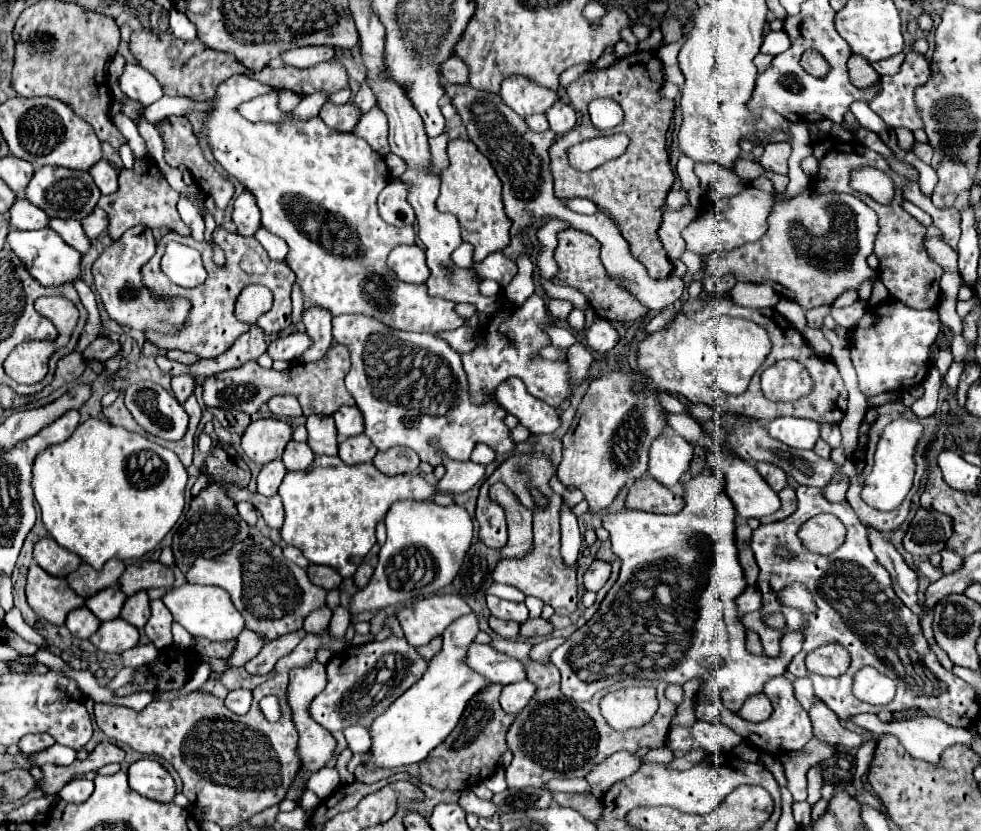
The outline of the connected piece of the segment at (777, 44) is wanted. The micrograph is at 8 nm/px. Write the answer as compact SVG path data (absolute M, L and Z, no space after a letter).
M780 30L780 32L768 32L764 36L764 42L762 42L762 52L766 54L780 54L784 50L790 48L790 40L786 38L786 34Z

